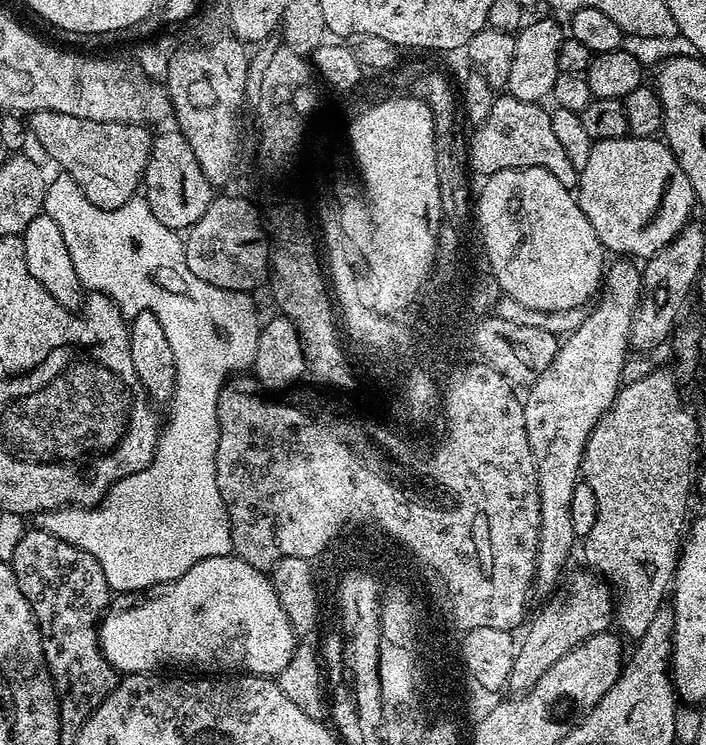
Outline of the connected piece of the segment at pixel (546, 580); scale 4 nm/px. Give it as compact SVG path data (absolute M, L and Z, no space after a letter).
M616 258L607 265L602 277L602 291L595 301L596 309L585 315L584 321L572 333L560 340L554 362L542 370L542 374L527 389L528 397L523 397L526 418L526 438L530 438L530 450L536 459L538 474L538 498L540 499L540 529L538 530L538 554L536 555L535 591L548 592L560 580L564 563L572 552L572 543L577 543L574 526L570 522L570 501L574 486L581 479L580 463L586 450L586 442L598 426L598 422L610 410L614 398L620 393L624 376L624 363L630 353L630 330L640 304L641 269L636 268L631 259Z

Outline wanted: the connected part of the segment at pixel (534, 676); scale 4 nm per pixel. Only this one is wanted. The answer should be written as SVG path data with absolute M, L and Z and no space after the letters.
M583 570L568 584L564 601L556 600L548 604L532 620L528 633L518 644L518 651L510 670L507 691L523 694L530 691L542 673L554 666L558 658L566 655L571 648L578 646L586 638L599 632L609 631L614 624L614 592L601 577L591 570Z

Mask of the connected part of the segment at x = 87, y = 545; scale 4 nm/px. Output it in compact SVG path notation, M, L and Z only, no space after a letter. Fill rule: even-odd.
M56 174L53 180L51 177L47 181L44 190L43 215L54 218L54 222L58 222L58 227L62 230L62 238L66 238L66 247L70 249L70 258L74 261L74 274L78 274L80 283L84 285L85 289L108 296L120 309L127 309L129 313L151 312L153 316L158 318L158 322L162 322L162 326L166 330L166 338L170 342L170 350L174 350L174 358L176 359L176 390L170 401L172 421L169 424L167 421L163 425L160 441L156 444L154 458L138 474L130 474L119 480L99 506L90 508L69 506L63 509L64 529L62 529L62 535L66 542L70 542L70 546L78 546L82 550L86 550L86 554L94 554L94 558L98 558L98 562L106 574L108 587L112 589L113 593L135 594L143 592L146 588L153 588L156 584L170 584L182 574L186 574L186 570L190 570L190 566L194 566L206 558L227 556L232 552L232 527L216 481L216 455L218 454L218 438L220 437L220 427L216 417L218 414L218 398L221 390L229 383L228 375L231 372L240 372L243 368L251 369L255 365L262 320L256 317L256 308L252 305L251 300L253 297L249 293L227 292L224 288L215 288L213 284L200 280L194 274L194 270L190 270L190 266L186 266L185 241L182 239L181 233L162 226L162 222L158 222L158 218L154 218L154 210L150 210L148 201L143 198L133 198L114 210L104 210L94 206L94 202L90 202L90 198L86 198L86 194L82 194L82 190L78 186L78 182L74 182L74 178ZM80 248L86 250L82 256L78 252Z

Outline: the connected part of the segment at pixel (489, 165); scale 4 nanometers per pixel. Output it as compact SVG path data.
M509 94L495 97L490 114L484 122L471 129L472 141L467 141L466 144L467 163L478 170L480 178L511 168L544 168L554 174L554 178L558 178L562 186L569 190L577 187L578 171L554 134L551 111L544 107L543 103L519 101Z

